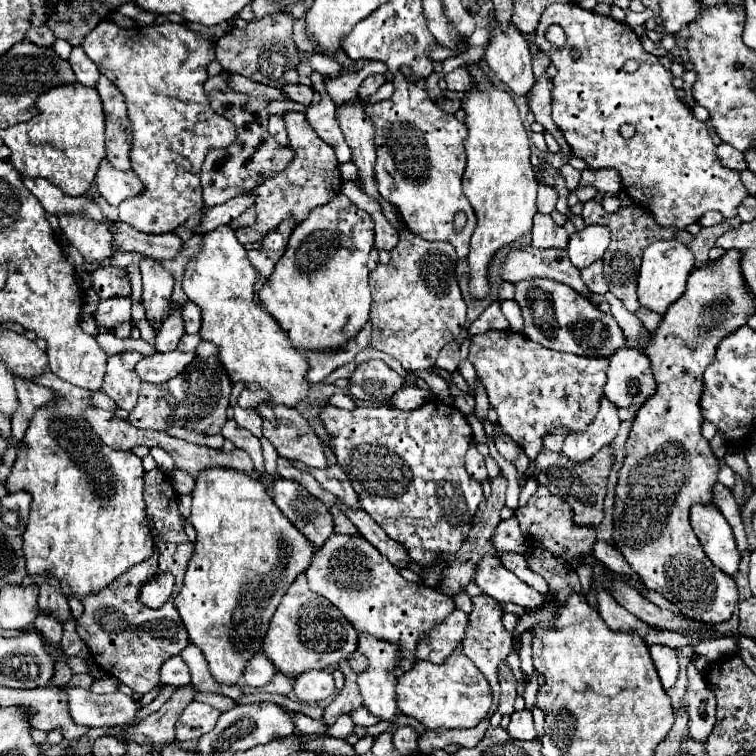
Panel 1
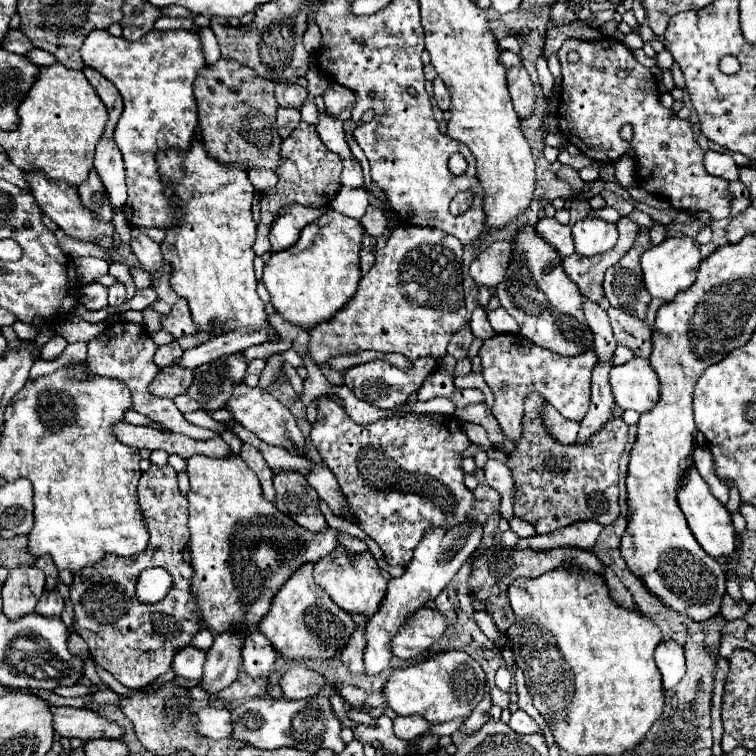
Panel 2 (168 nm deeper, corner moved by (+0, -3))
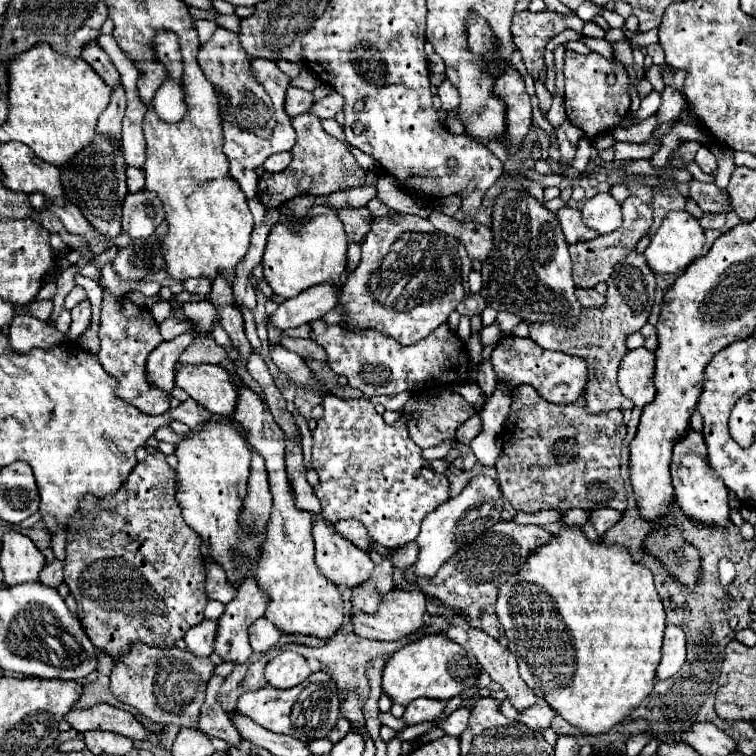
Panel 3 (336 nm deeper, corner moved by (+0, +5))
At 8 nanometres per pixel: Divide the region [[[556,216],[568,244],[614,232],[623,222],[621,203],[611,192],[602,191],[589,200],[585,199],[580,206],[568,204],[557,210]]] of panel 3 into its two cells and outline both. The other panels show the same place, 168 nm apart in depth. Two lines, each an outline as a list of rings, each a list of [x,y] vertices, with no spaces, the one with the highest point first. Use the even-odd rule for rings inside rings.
[[[598,192],[580,204],[584,224],[593,228],[599,235],[614,232],[623,222],[621,203],[611,192]]]
[[[568,204],[562,209],[557,210],[556,216],[568,244],[592,240],[599,235],[596,230],[584,224],[582,212],[578,205],[571,207]]]

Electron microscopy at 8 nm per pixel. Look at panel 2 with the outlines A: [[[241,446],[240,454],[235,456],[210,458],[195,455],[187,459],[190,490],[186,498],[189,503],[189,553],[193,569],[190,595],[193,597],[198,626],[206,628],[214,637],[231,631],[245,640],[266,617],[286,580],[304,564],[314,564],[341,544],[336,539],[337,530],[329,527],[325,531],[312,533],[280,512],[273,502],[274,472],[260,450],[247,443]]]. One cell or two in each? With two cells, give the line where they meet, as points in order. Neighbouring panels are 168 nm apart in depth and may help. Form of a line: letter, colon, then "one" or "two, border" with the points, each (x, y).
A: two, border (239, 454), (239, 457), (255, 473), (263, 495), (272, 501)

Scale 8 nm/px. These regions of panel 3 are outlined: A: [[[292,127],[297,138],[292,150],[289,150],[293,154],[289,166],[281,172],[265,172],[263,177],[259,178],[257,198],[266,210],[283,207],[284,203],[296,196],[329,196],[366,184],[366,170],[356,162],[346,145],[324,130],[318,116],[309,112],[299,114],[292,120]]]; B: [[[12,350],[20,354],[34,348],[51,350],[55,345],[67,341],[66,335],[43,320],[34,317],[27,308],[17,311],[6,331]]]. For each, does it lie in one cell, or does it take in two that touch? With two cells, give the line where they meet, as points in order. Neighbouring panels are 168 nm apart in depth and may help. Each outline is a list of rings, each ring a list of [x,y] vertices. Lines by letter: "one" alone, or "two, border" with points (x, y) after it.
A: one
B: one

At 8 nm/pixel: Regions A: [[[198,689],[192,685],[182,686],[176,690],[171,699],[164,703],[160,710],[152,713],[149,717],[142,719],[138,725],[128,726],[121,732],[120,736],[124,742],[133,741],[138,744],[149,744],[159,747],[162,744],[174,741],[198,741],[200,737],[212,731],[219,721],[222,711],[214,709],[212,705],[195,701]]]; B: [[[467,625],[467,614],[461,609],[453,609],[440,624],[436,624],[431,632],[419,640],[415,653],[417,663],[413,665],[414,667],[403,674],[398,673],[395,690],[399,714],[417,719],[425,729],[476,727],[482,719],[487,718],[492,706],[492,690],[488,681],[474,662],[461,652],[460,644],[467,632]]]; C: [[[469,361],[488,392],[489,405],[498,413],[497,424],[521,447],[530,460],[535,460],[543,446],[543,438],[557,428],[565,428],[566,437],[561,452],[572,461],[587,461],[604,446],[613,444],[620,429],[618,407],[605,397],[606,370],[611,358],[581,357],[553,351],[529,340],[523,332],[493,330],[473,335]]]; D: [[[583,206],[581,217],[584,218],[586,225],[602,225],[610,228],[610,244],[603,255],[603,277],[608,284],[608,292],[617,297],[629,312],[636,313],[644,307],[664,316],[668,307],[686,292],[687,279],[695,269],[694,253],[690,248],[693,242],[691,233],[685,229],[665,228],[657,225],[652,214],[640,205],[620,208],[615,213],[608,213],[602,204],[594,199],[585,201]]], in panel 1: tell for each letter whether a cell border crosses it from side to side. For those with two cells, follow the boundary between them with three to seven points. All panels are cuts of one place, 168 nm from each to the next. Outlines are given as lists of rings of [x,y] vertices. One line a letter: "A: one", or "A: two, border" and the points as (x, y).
A: two, border (194, 700), (183, 709), (175, 721), (175, 740)
B: two, border (459, 648), (445, 660), (438, 663), (422, 659), (417, 661)
C: two, border (604, 396), (599, 399), (598, 409), (586, 427), (578, 431), (566, 432)
D: two, border (689, 247), (672, 238), (651, 242), (642, 251), (636, 279), (636, 296), (641, 306)

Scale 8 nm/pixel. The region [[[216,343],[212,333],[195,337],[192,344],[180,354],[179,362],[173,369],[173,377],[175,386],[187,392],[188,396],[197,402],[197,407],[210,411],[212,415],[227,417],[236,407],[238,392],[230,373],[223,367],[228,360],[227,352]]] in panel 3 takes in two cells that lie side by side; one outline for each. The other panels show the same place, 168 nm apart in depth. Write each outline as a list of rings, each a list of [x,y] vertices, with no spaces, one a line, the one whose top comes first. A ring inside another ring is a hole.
[[[212,333],[195,337],[192,344],[179,356],[179,362],[183,364],[217,364],[224,365],[227,358],[227,352],[216,344]]]
[[[177,362],[173,377],[175,386],[187,392],[197,402],[197,407],[223,417],[234,411],[238,397],[237,387],[223,365]]]

